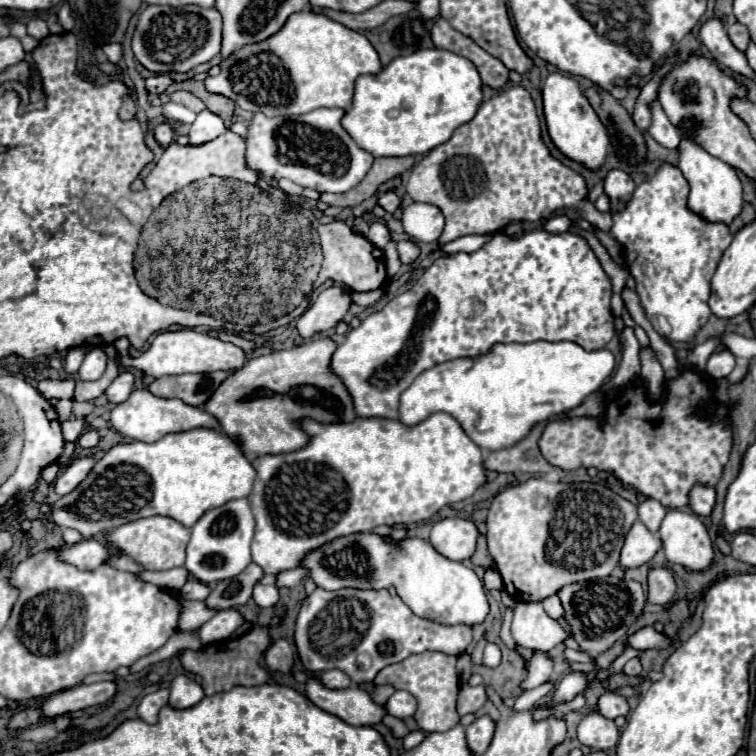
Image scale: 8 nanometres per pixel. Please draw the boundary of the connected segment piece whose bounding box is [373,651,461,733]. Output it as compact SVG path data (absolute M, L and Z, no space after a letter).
M425 651L425 653L409 655L401 663L387 665L385 669L381 669L377 673L373 683L375 685L391 685L395 689L409 691L419 703L415 721L417 721L419 729L423 729L425 733L447 731L449 727L455 727L459 721L455 701L457 701L457 693L461 687L461 679L457 675L455 663L457 663L455 655L447 655L447 653L439 653L439 651Z

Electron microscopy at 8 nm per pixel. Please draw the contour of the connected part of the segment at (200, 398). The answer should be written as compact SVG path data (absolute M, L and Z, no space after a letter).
M227 371L195 373L195 375L165 375L155 379L147 389L157 397L177 397L187 405L203 407L209 395L227 379Z

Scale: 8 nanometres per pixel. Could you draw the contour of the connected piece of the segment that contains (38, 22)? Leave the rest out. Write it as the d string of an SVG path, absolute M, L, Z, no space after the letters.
M34 19L27 24L27 33L34 39L40 41L43 37L50 35L47 23L42 19Z

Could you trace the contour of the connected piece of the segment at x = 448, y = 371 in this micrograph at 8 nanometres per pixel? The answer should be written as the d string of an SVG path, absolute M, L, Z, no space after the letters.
M495 343L487 353L477 357L463 357L439 363L423 371L409 389L401 395L399 421L405 425L417 425L431 413L445 411L459 421L463 431L471 441L475 441L485 451L497 451L511 447L521 441L529 429L539 421L549 421L551 417L577 407L589 393L597 391L601 383L611 375L615 365L613 353L607 349L585 351L575 343Z

